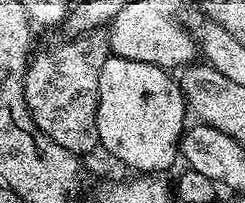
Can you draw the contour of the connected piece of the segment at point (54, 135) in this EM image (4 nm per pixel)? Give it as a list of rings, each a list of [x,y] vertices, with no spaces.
[[[103,29],[92,30],[89,34],[83,34],[77,38],[60,40],[57,46],[48,46],[45,50],[37,49],[31,55],[28,71],[24,77],[24,99],[30,108],[30,116],[34,116],[34,124],[54,144],[62,144],[62,148],[69,150],[71,154],[85,156],[92,149],[100,146],[98,136],[98,80],[102,64],[110,57],[108,49],[108,36]]]

